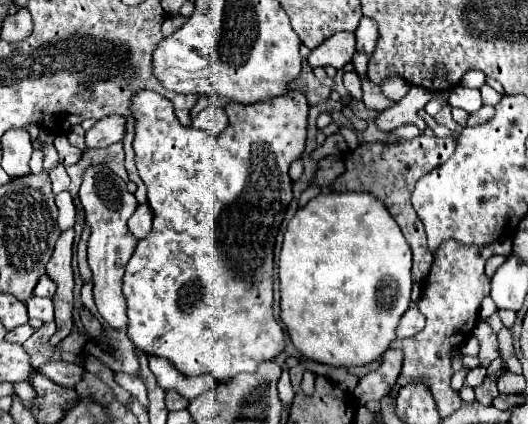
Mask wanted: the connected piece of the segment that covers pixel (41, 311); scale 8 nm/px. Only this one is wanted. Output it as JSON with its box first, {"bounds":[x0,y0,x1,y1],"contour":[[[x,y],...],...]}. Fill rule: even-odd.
{"bounds":[27,297,53,321],"contour":[[[31,297],[27,301],[29,317],[37,317],[41,321],[53,321],[53,303],[49,297]]]}

